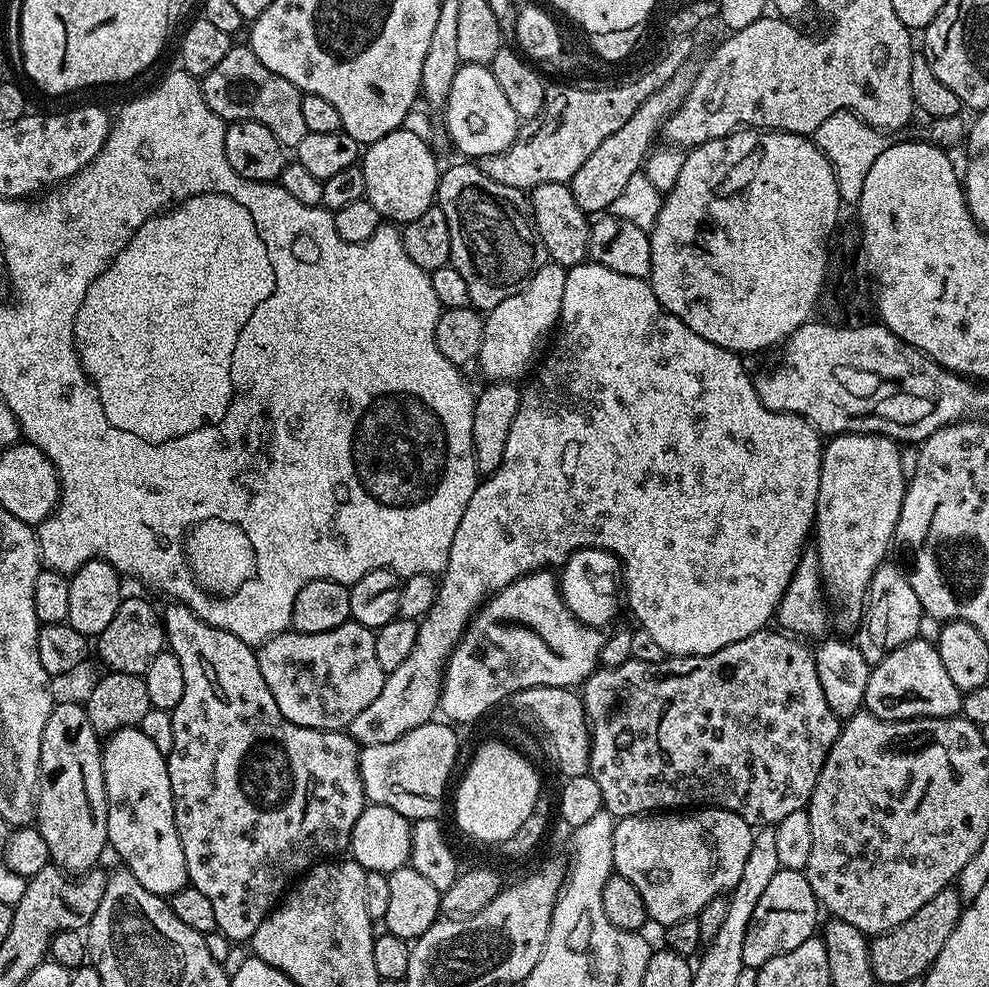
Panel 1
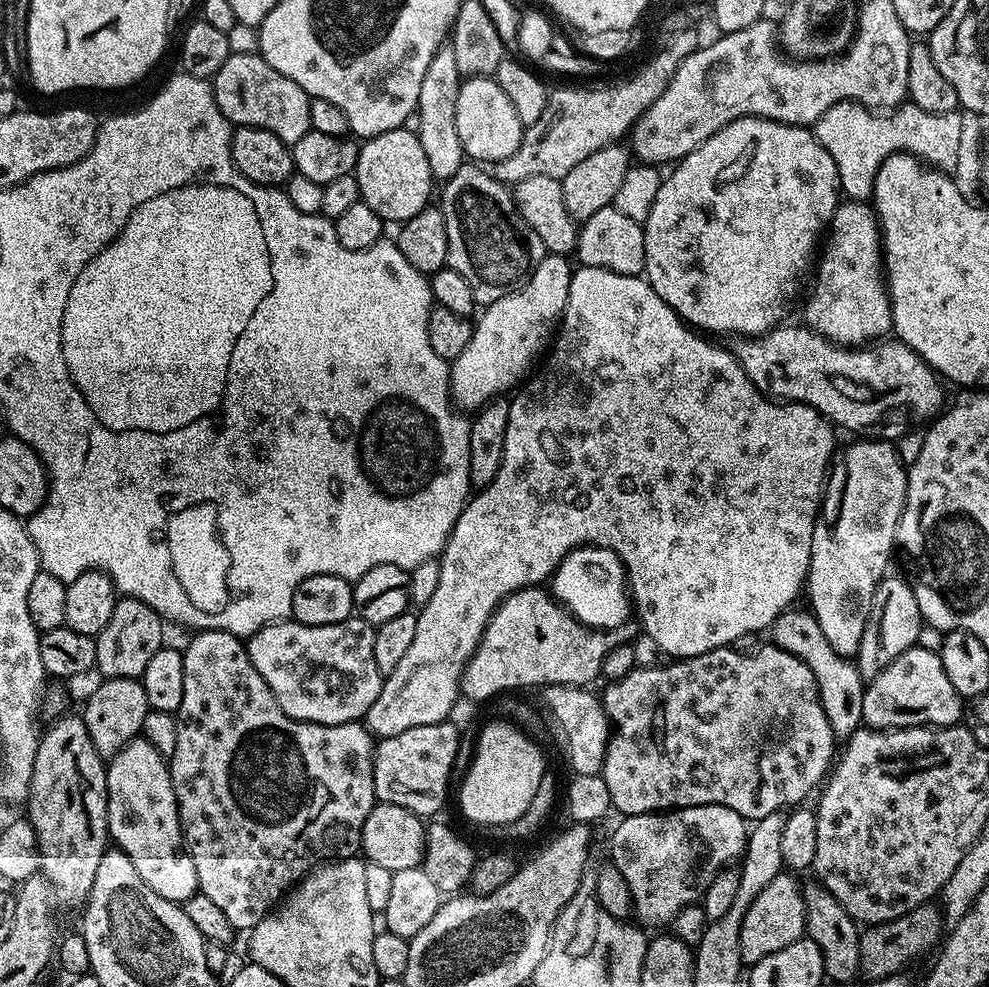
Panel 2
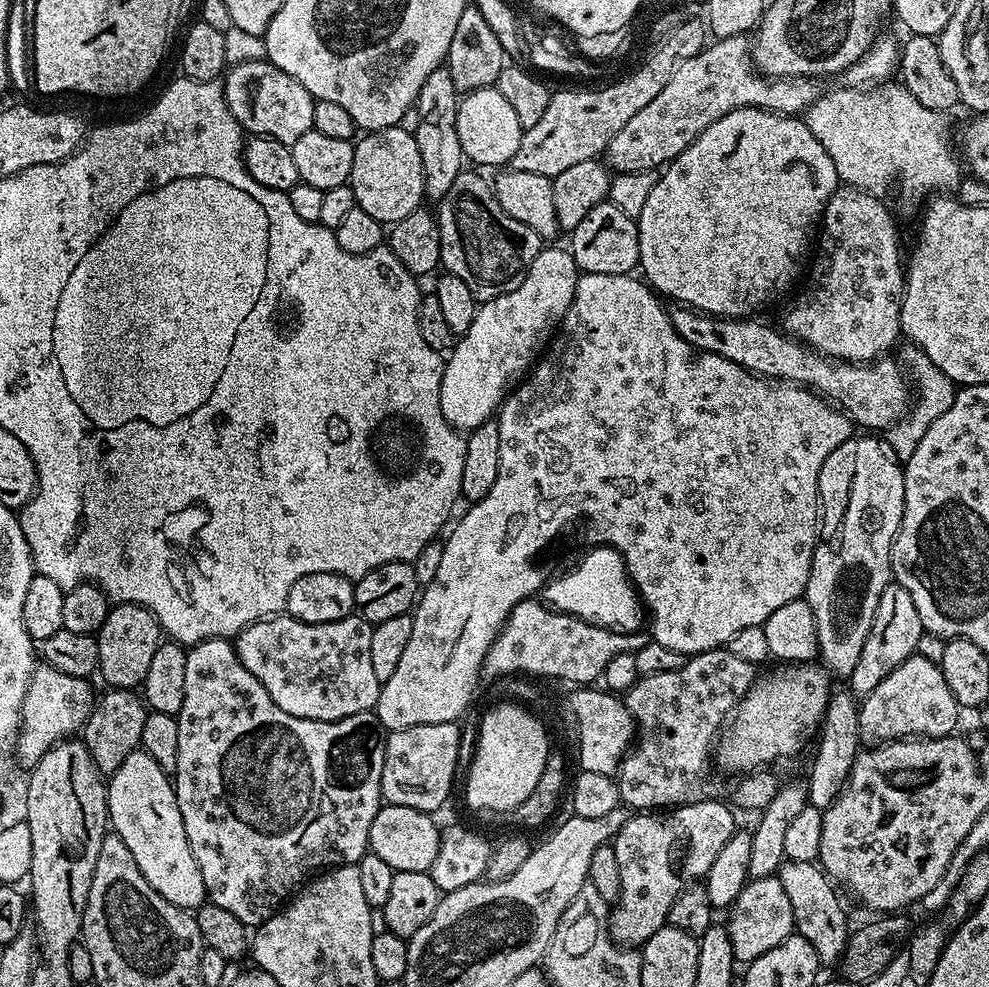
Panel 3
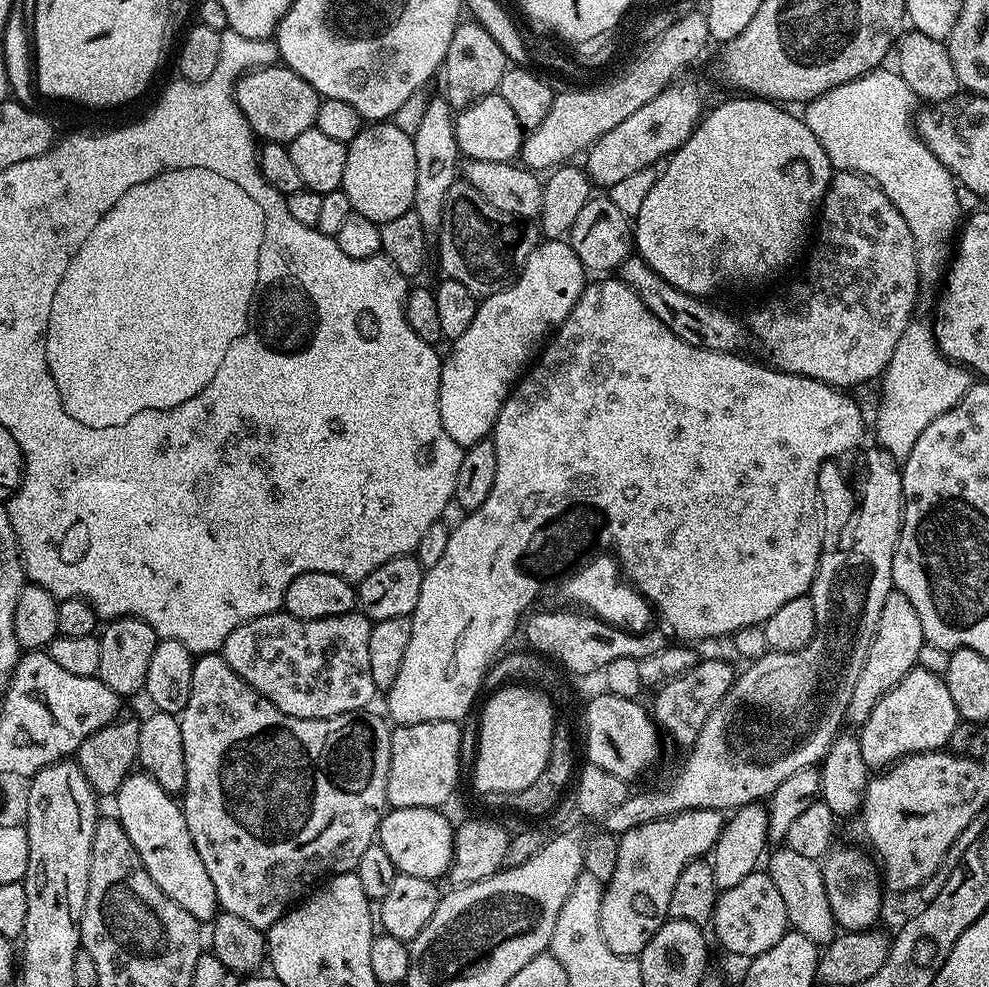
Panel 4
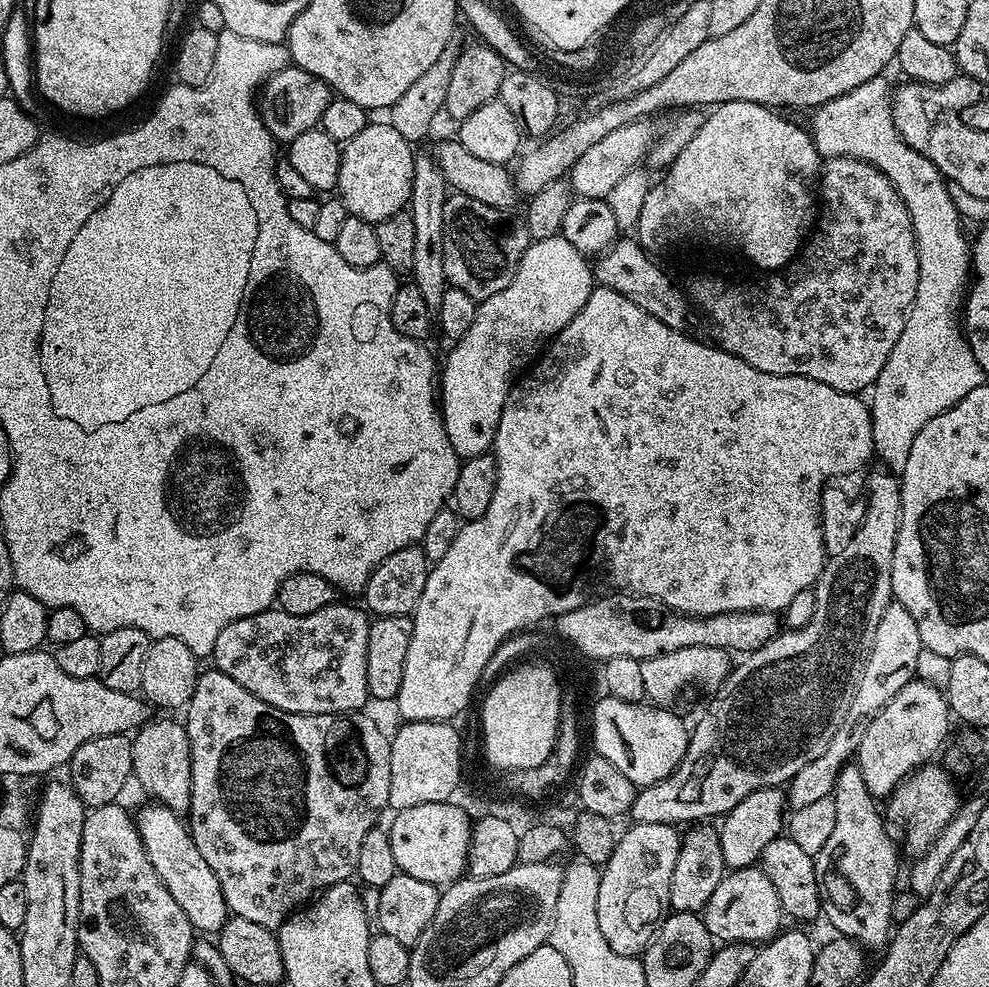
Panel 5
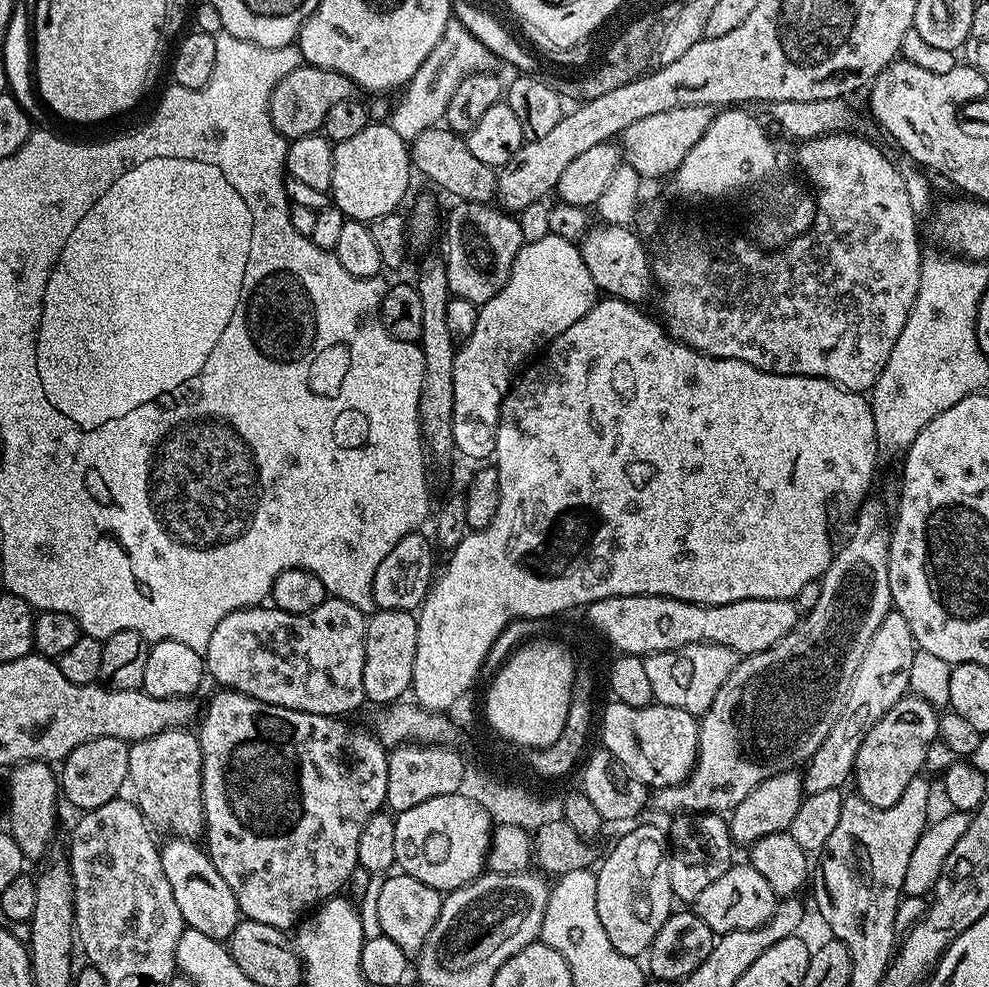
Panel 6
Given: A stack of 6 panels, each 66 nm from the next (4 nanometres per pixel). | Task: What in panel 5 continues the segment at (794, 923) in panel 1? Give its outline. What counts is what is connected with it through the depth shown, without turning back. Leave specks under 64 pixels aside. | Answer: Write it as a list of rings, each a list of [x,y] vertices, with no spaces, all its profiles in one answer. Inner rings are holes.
[[[759,866],[737,868],[729,871],[714,886],[714,894],[710,894],[710,902],[706,902],[702,917],[710,935],[724,944],[763,945],[773,940],[781,931],[780,923],[786,920],[782,910],[782,902],[778,902],[778,894],[770,878],[766,878]]]

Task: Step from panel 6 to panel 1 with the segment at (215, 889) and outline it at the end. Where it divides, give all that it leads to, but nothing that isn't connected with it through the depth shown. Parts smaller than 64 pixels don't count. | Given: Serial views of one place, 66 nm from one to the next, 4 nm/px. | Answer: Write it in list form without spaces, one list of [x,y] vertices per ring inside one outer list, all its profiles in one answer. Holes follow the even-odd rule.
[[[133,726],[118,730],[103,741],[102,759],[104,761],[104,785],[106,786],[106,798],[108,799],[108,842],[111,851],[116,851],[124,859],[123,867],[127,871],[132,872],[134,878],[138,878],[138,882],[142,882],[142,886],[146,886],[146,890],[150,890],[150,894],[158,894],[159,896],[170,898],[178,890],[189,887],[186,854],[182,854],[182,842],[178,838],[178,830],[174,822],[174,802],[172,801],[170,774],[168,773],[168,761],[165,753],[160,752],[158,746],[154,746],[154,742],[150,742],[150,738],[146,738],[146,734],[142,734],[139,726]]]

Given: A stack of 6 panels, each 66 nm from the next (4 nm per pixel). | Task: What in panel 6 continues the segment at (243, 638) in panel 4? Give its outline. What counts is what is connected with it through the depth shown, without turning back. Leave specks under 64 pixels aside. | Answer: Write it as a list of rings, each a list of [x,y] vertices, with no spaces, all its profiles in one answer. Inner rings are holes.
[[[335,598],[324,600],[322,606],[314,606],[306,614],[290,614],[275,606],[239,608],[214,626],[210,646],[203,653],[206,672],[220,683],[217,685],[221,689],[241,692],[286,710],[344,718],[365,703],[362,666],[367,629],[365,613]]]

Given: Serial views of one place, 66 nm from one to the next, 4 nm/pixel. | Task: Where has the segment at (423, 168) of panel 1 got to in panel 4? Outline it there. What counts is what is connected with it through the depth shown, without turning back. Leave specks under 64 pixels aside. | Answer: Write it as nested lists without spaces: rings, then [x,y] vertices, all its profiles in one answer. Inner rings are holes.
[[[372,122],[361,128],[348,144],[346,171],[342,173],[340,187],[346,198],[350,198],[350,206],[355,215],[370,218],[370,222],[381,225],[390,222],[390,218],[398,218],[398,214],[412,211],[416,171],[418,162],[414,162],[414,142],[411,135],[398,130],[394,122]]]

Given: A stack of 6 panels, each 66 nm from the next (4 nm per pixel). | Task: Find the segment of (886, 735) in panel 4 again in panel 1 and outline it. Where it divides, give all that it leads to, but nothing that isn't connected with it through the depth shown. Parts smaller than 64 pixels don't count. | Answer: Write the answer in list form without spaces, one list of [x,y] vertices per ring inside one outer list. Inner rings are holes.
[[[914,639],[898,646],[882,662],[872,665],[870,682],[866,682],[864,708],[883,720],[921,720],[946,718],[960,712],[962,693],[954,686],[935,644]]]

